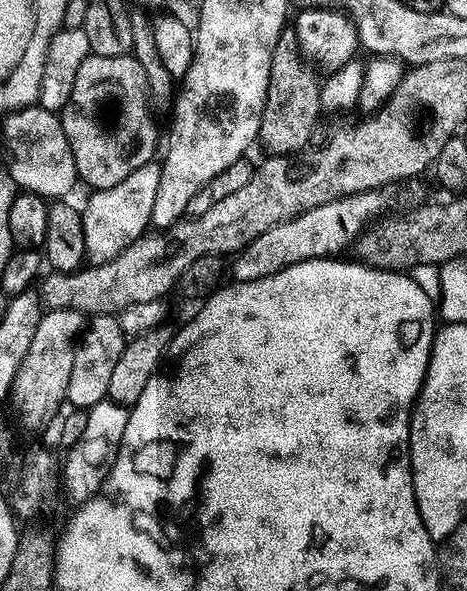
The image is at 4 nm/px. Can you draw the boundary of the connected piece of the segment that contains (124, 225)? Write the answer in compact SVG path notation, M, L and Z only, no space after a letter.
M153 161L142 165L142 169L134 169L134 173L118 181L118 185L91 192L88 204L82 207L82 229L86 237L84 257L91 266L97 267L106 261L114 261L114 257L118 257L122 249L138 241L149 230L159 176L160 163Z

